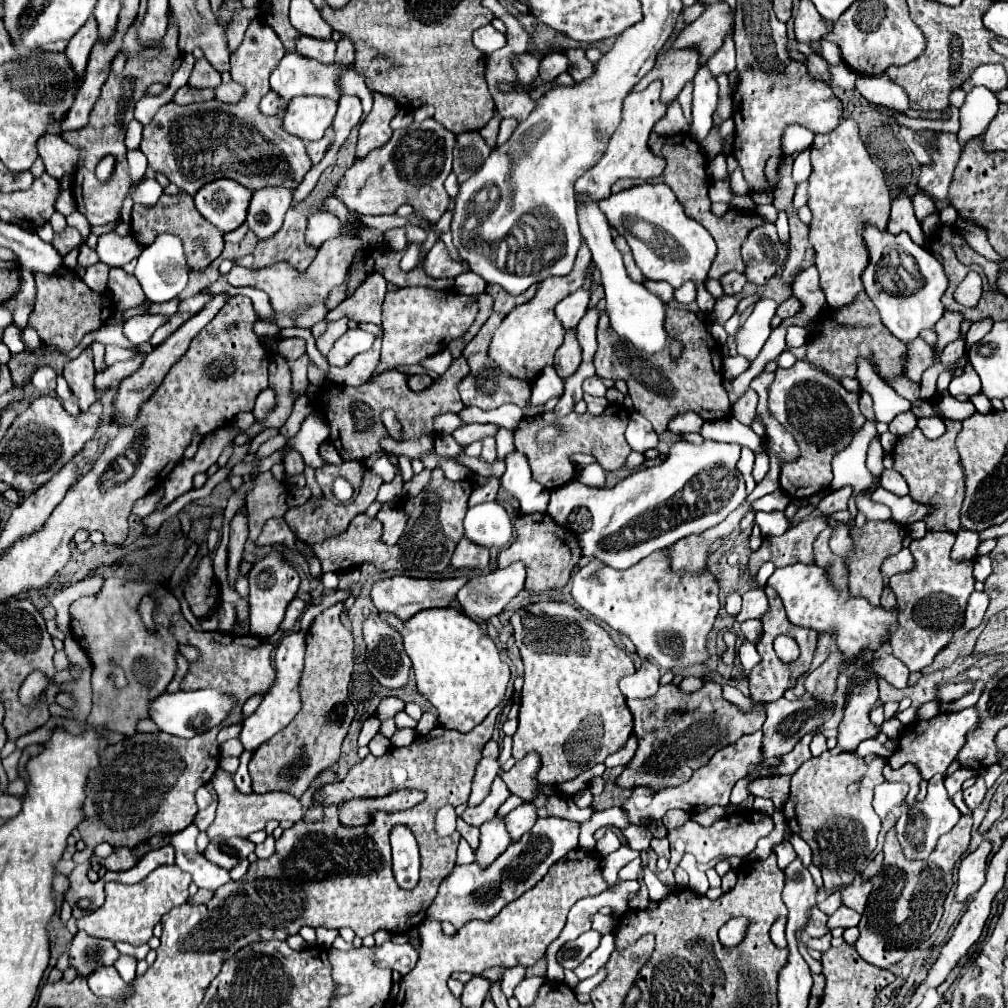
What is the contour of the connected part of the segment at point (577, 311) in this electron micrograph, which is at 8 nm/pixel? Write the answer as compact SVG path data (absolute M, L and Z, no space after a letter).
M579 288L555 306L555 316L563 322L566 330L576 329L579 320L585 316L587 304L589 304L589 294L591 294L589 290Z

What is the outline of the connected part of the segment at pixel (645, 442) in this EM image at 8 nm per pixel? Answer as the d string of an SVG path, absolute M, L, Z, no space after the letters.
M631 412L625 438L627 438L629 446L633 450L637 450L637 452L645 452L649 448L657 448L657 442L659 442L659 436L655 434L651 422L647 418L643 418L641 414L637 414L637 412Z

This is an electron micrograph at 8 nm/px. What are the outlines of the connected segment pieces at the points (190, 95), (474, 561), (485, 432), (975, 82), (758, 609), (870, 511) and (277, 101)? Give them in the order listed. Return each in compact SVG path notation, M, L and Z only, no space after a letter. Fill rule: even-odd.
M183 86L175 92L173 96L173 102L177 102L179 106L187 106L187 104L193 104L193 102L207 102L207 100L213 100L215 98L215 90L213 88L191 88L191 86Z
M461 538L459 544L455 546L453 552L453 568L477 568L477 570L487 570L489 568L489 548L479 546L467 538Z
M491 423L465 424L453 432L453 437L462 446L468 446L471 443L481 440L486 436L493 436L497 433L498 426Z
M1003 64L979 66L979 68L969 76L969 80L965 80L965 82L961 84L961 88L963 88L965 92L971 92L971 88L975 88L975 86L985 86L985 88L989 88L991 92L997 92L997 90L1007 88L1007 74L1005 74Z
M751 588L743 594L743 606L741 612L735 616L735 620L741 624L747 618L761 618L769 610L767 596L761 588Z
M865 490L863 494L857 494L857 498L855 498L855 506L867 516L867 520L887 520L887 522L893 522L891 510L885 504L871 502L869 496L867 496L867 492L869 490Z
M273 90L261 98L261 112L267 116L275 116L283 110L283 100Z

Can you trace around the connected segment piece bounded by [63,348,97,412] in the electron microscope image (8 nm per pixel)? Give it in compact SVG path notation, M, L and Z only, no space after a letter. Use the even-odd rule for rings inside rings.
M83 350L75 360L69 360L63 368L63 376L67 384L71 386L73 394L79 398L81 412L87 412L89 406L97 400L97 394L93 390L95 380L95 368L93 368L93 356L91 350Z

